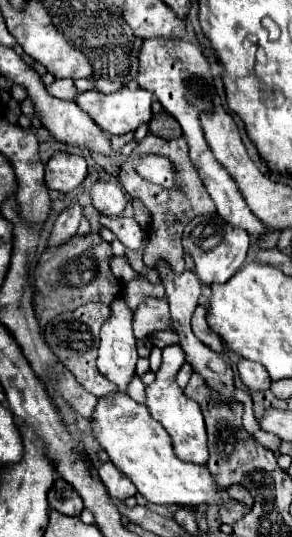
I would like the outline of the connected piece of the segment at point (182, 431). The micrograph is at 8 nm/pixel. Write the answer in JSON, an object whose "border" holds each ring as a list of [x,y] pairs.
{"border":[[[170,345],[170,347],[164,349],[162,365],[156,371],[156,379],[154,379],[154,383],[150,383],[146,387],[146,403],[144,405],[150,411],[150,415],[168,431],[168,435],[172,439],[174,453],[182,461],[196,463],[196,465],[206,465],[206,461],[208,461],[208,445],[206,445],[204,417],[200,413],[198,403],[186,399],[182,389],[176,383],[176,373],[180,371],[182,363],[184,363],[184,353],[182,353],[180,345]]]}

